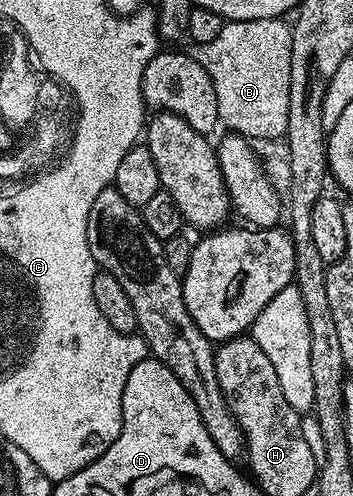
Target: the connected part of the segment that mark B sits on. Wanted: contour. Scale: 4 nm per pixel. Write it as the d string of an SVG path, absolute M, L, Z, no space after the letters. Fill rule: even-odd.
M282 18L254 19L253 21L228 20L213 40L192 44L189 53L213 81L217 97L220 124L246 138L282 138L288 127L289 65L292 63L291 27Z

